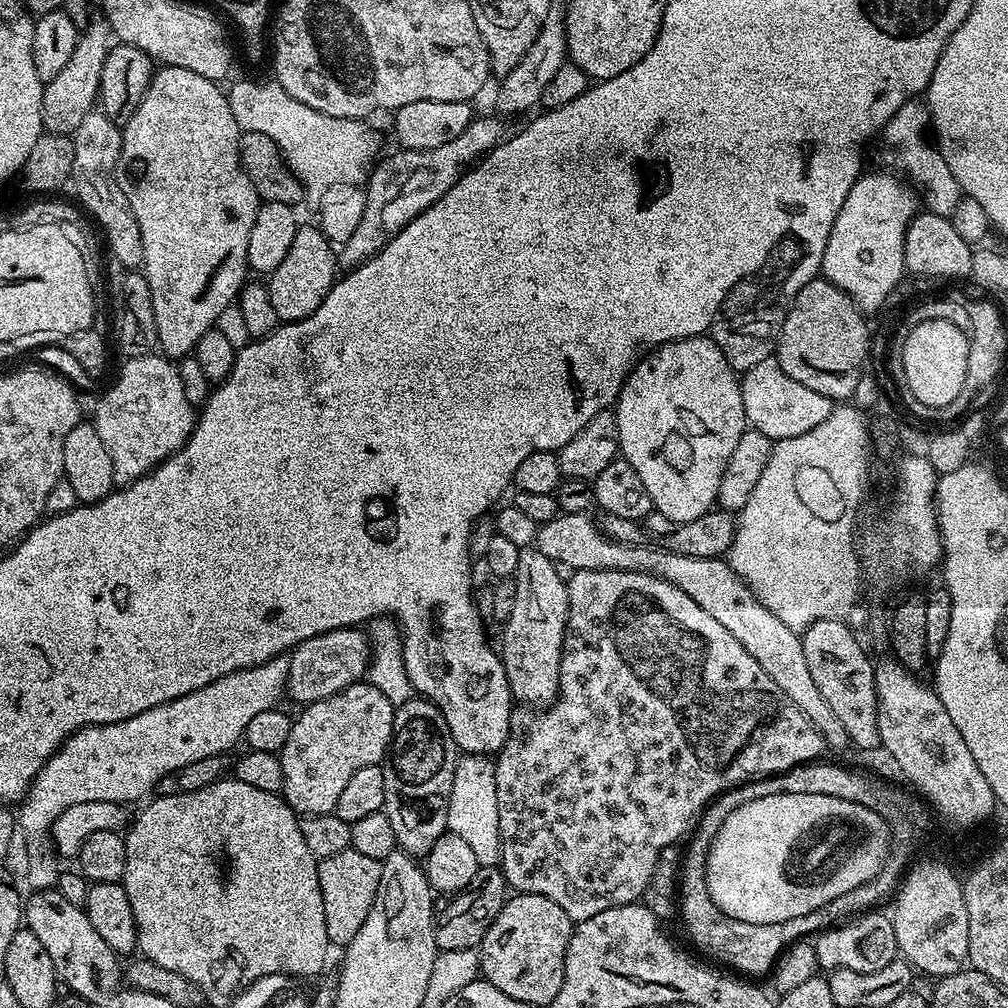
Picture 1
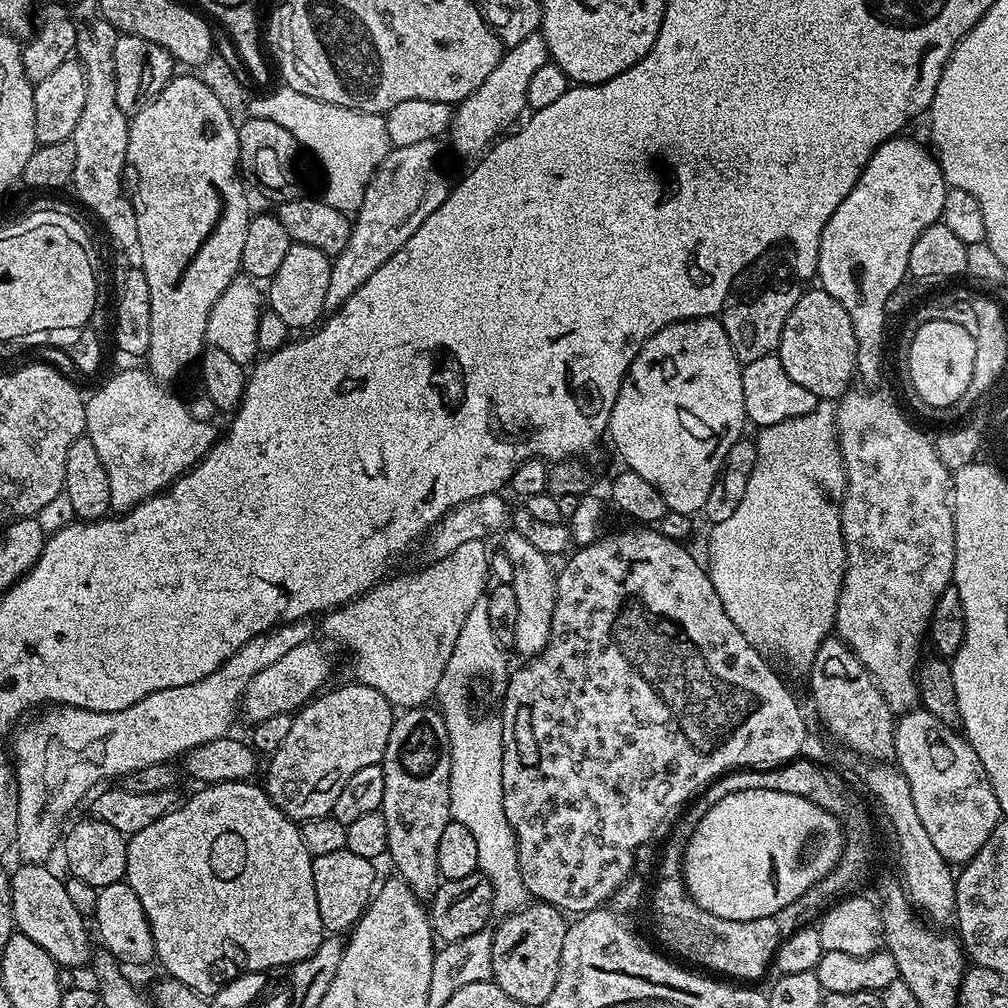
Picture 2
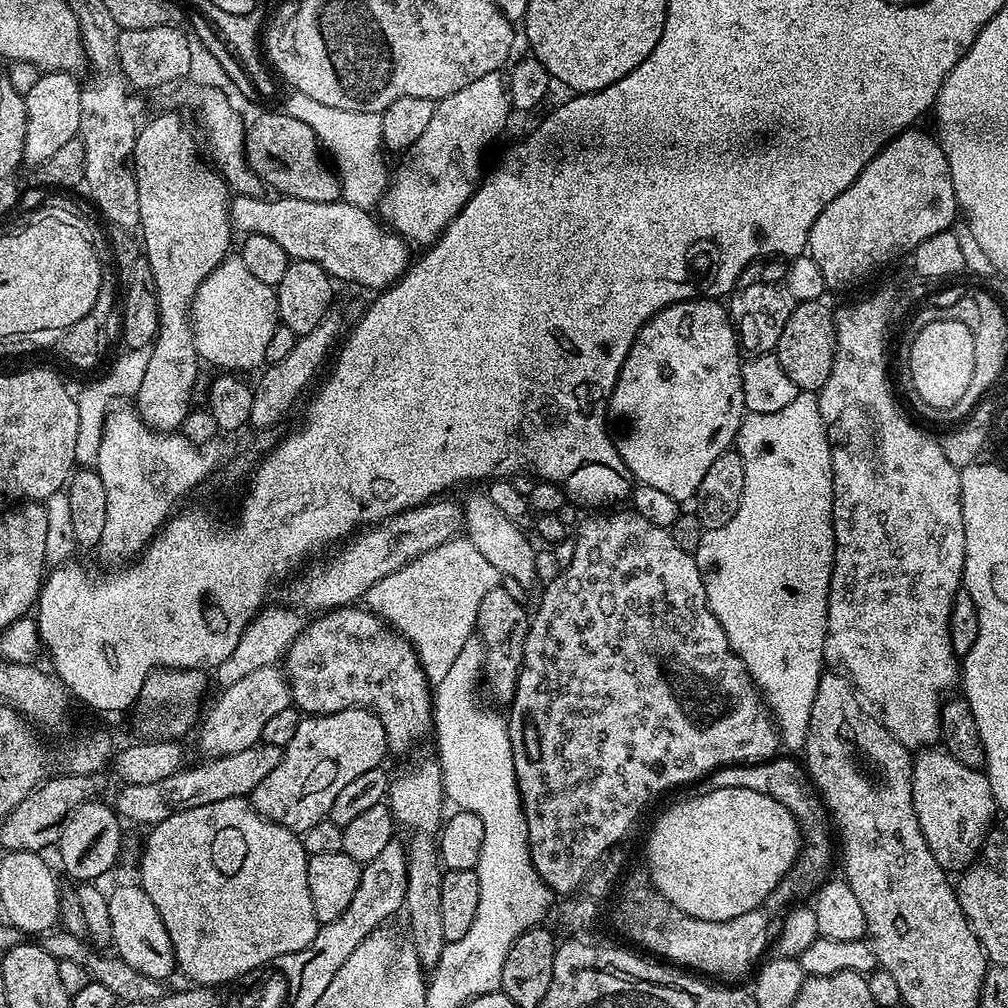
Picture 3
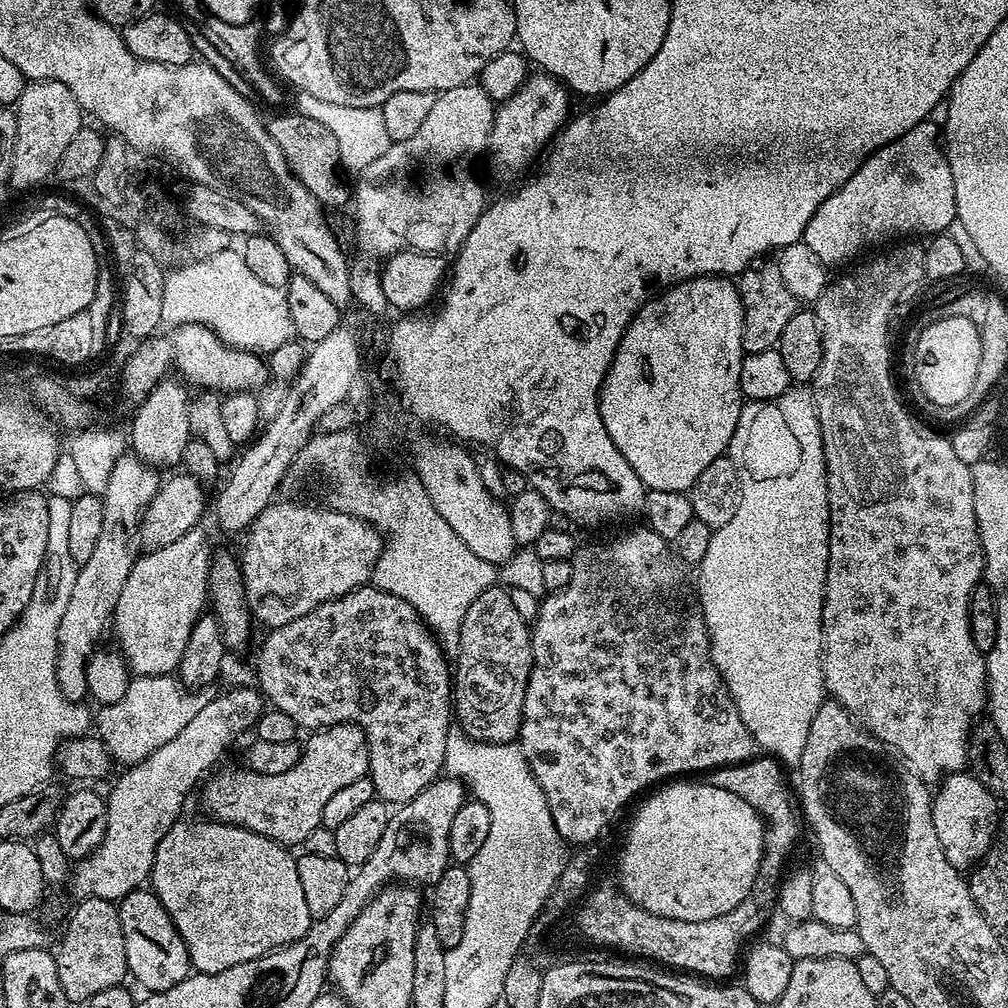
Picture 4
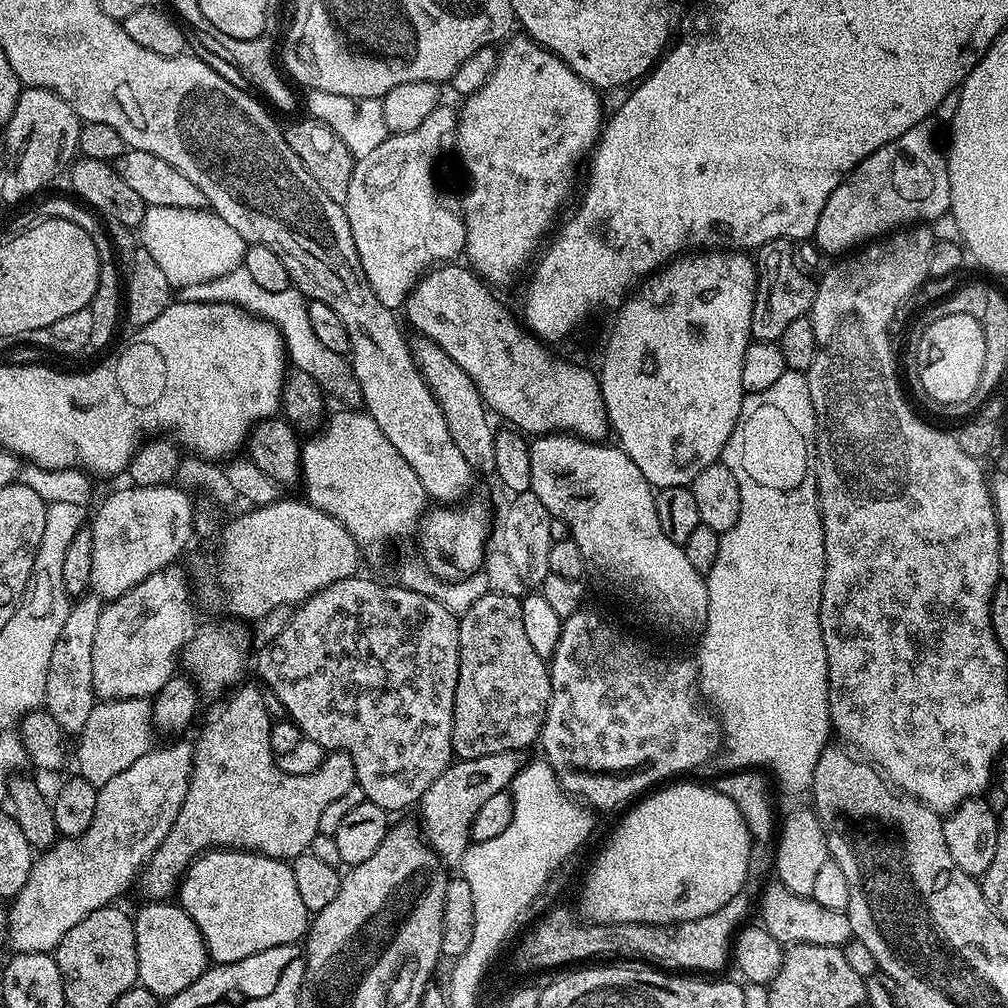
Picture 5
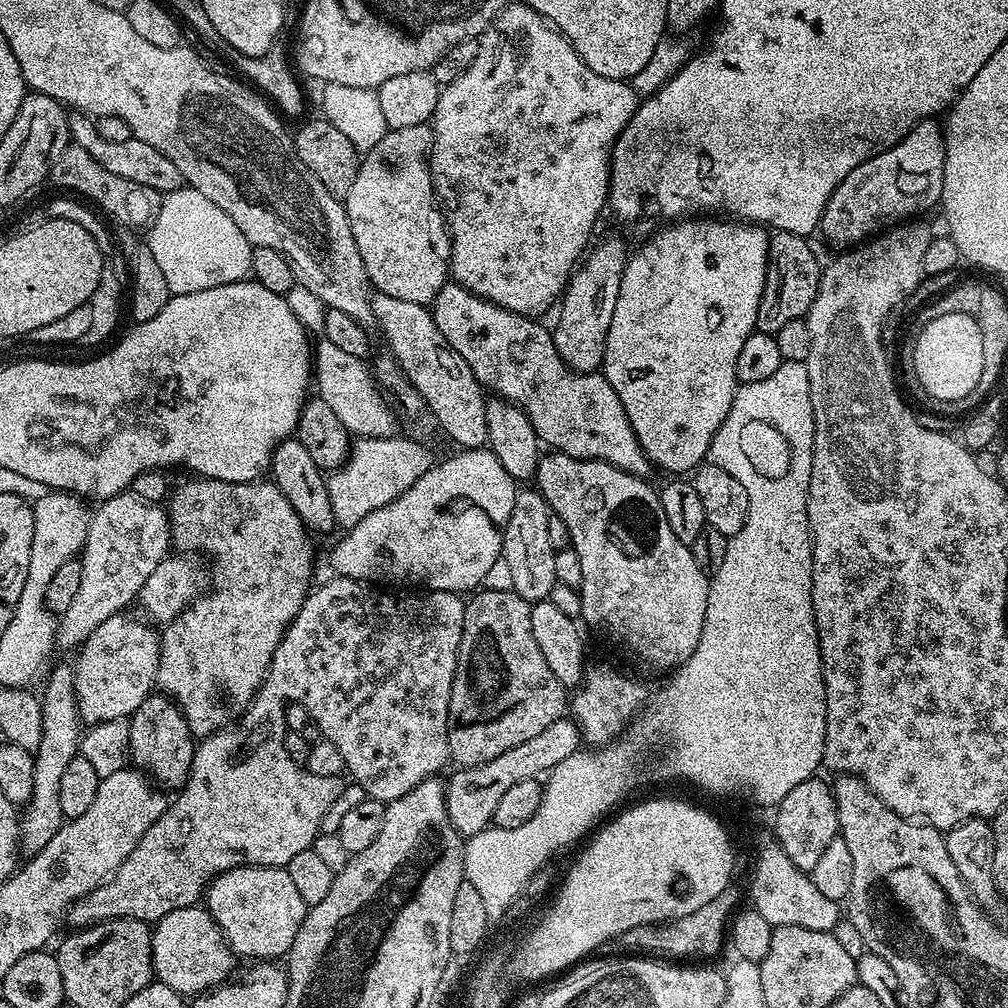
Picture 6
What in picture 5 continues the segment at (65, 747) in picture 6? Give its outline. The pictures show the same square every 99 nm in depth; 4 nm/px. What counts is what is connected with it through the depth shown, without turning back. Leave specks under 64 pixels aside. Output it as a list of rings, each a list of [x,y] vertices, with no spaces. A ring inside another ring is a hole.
[[[85,594],[69,607],[66,623],[58,633],[58,642],[54,642],[54,654],[50,654],[50,670],[46,670],[46,694],[43,707],[53,716],[55,722],[65,734],[78,734],[86,725],[86,718],[92,707],[98,703],[94,686],[94,630],[102,600],[95,594]]]

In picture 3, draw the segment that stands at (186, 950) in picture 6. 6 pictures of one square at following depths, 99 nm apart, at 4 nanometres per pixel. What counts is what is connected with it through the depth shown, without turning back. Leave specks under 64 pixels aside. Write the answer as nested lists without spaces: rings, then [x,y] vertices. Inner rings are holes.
[[[132,882],[118,885],[107,897],[112,931],[110,944],[116,947],[115,955],[148,978],[167,981],[167,976],[177,971],[174,946],[170,934],[166,934],[166,926],[162,926],[162,918],[158,918],[158,910],[154,910],[154,902],[150,902],[150,894],[146,894],[139,883]]]

